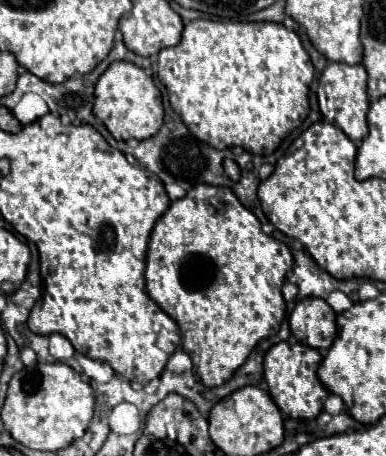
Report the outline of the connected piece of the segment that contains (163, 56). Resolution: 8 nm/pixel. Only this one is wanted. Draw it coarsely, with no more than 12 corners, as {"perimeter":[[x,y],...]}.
{"perimeter":[[277,22],[185,24],[159,80],[191,134],[273,154],[315,68]]}

